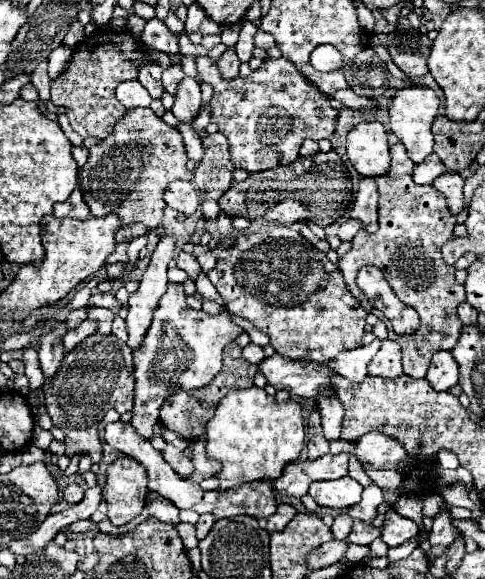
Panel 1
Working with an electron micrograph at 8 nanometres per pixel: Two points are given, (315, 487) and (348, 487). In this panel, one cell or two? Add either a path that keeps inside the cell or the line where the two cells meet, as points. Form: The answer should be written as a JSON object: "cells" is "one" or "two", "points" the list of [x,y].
{"cells":"one","points":[[331,492]]}

